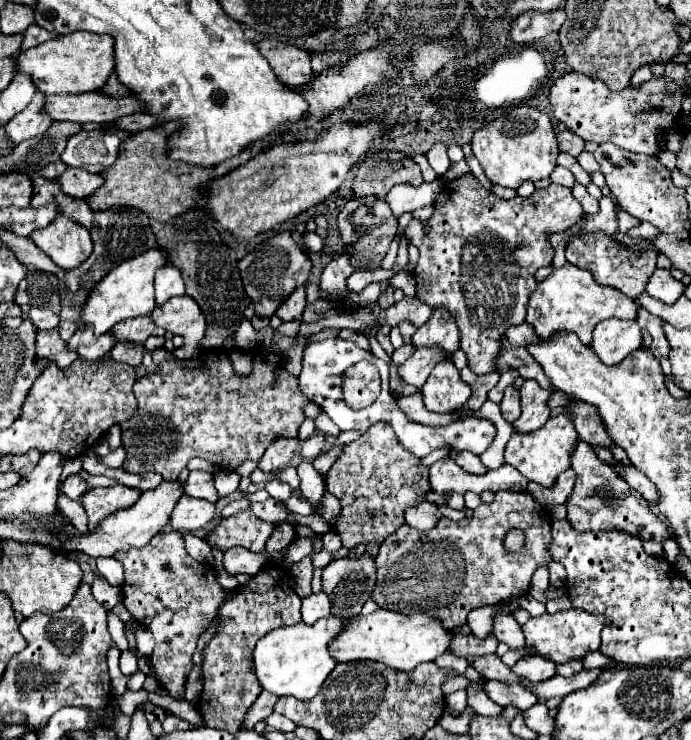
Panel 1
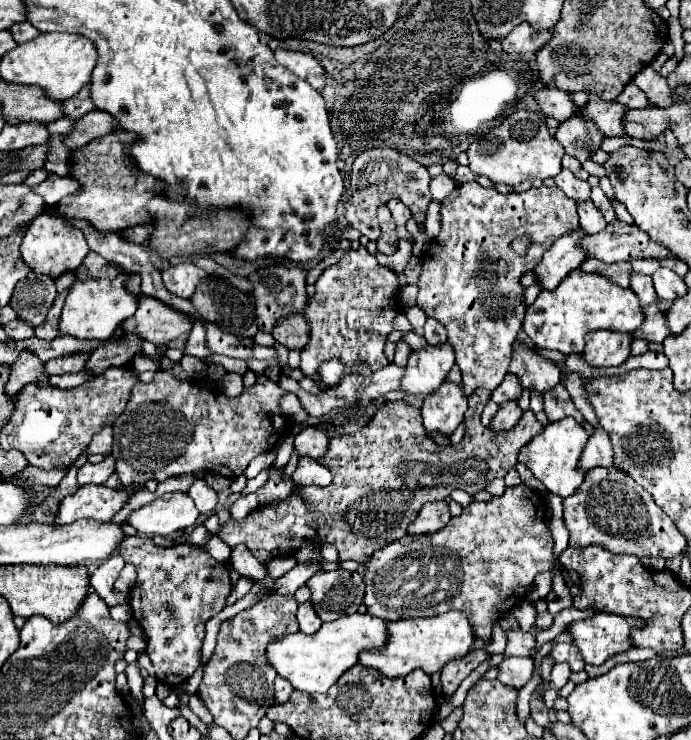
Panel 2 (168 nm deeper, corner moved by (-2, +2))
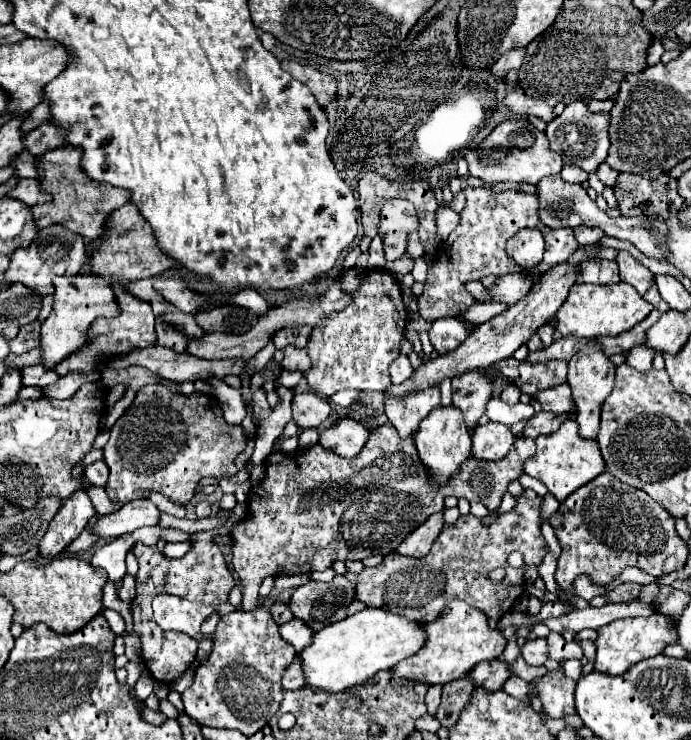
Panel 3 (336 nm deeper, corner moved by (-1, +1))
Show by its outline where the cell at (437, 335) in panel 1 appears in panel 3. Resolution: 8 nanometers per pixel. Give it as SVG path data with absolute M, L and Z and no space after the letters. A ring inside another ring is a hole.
M431 386L427 390L415 390L415 394L407 394L407 398L385 398L385 414L399 430L399 436L407 438L417 432L419 422L439 404L439 386Z

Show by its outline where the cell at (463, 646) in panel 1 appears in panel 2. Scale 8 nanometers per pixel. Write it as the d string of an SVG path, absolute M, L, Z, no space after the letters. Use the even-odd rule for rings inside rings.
M474 649L472 653L468 653L468 657L464 657L464 661L452 661L442 669L442 695L444 697L452 697L454 691L458 689L458 685L486 659L486 651L482 649Z

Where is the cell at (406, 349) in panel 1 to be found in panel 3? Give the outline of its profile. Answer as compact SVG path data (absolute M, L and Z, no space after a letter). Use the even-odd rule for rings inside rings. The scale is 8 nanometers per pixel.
M399 354L399 358L395 358L395 362L391 362L389 372L391 372L391 382L393 382L393 384L405 382L407 378L411 378L413 368L411 368L409 358L407 358L405 354Z

